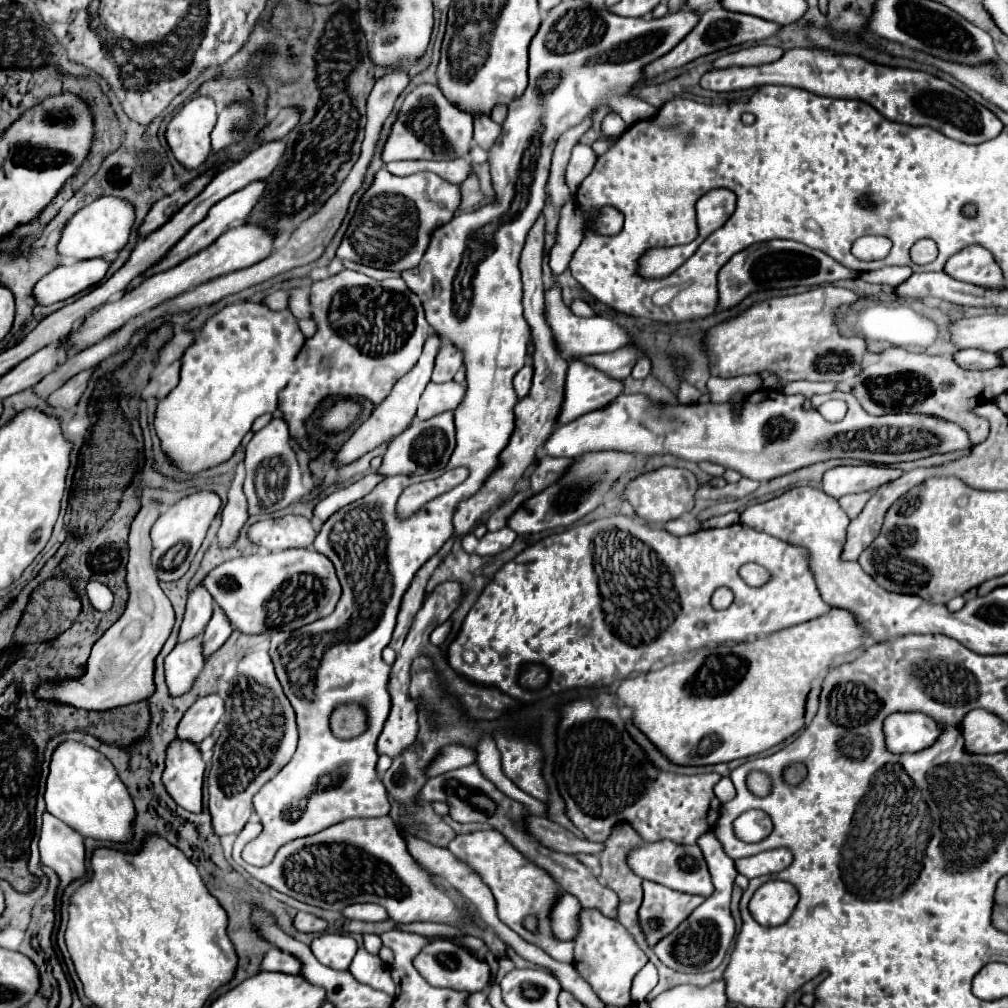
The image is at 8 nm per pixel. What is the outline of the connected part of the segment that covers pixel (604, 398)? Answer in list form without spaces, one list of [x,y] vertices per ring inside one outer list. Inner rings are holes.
[[[583,361],[571,363],[566,374],[565,405],[557,418],[558,424],[567,425],[561,425],[551,433],[547,441],[549,445],[543,445],[543,453],[549,457],[571,459],[595,451],[625,451],[647,457],[673,455],[695,463],[711,461],[725,469],[735,469],[753,481],[769,481],[827,459],[859,459],[877,465],[891,465],[915,461],[933,453],[971,449],[967,433],[951,421],[911,413],[873,417],[857,405],[857,399],[851,393],[843,391],[811,397],[815,407],[829,399],[843,399],[849,409],[845,419],[839,423],[825,421],[817,411],[803,411],[803,395],[783,395],[777,389],[759,389],[747,395],[739,407],[735,401],[681,405],[694,404],[701,396],[695,386],[684,380],[677,394],[680,403],[659,403],[643,393],[621,393],[623,379],[613,379]]]

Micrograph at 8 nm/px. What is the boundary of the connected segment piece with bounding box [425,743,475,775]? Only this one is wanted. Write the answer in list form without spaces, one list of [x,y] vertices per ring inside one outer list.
[[[453,743],[453,745],[445,745],[443,751],[439,753],[437,757],[437,763],[435,759],[429,763],[425,775],[439,775],[439,773],[445,773],[445,771],[453,771],[457,767],[467,767],[475,763],[475,753],[473,749],[461,745],[461,743]]]

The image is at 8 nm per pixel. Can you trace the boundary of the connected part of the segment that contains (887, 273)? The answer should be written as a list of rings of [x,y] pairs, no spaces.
[[[883,267],[879,271],[861,273],[859,279],[867,281],[867,283],[875,283],[875,285],[891,285],[891,287],[897,287],[897,285],[905,283],[911,273],[913,273],[911,267]]]

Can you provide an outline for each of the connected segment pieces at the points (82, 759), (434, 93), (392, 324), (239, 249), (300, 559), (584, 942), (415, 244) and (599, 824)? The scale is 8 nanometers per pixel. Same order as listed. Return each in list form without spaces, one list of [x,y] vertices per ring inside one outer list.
[[[61,743],[49,767],[47,789],[45,789],[45,803],[47,811],[73,827],[83,837],[91,837],[95,841],[111,841],[111,843],[127,843],[133,837],[135,825],[135,805],[129,797],[125,785],[117,777],[117,771],[109,761],[81,743]]]
[[[419,85],[403,101],[397,121],[383,149],[383,161],[397,159],[433,159],[451,161],[467,157],[473,147],[473,121],[467,113],[451,105],[439,87]]]
[[[341,271],[337,275],[331,275],[327,279],[315,281],[311,285],[311,305],[313,305],[313,321],[319,325],[317,333],[309,337],[297,357],[297,371],[285,391],[281,391],[281,401],[279,409],[283,411],[283,419],[289,425],[289,433],[299,439],[299,443],[309,451],[309,453],[319,453],[321,447],[311,447],[307,441],[307,431],[305,431],[305,419],[313,413],[317,403],[327,397],[327,395],[347,395],[347,397],[365,397],[377,405],[383,401],[391,385],[403,377],[413,365],[417,363],[425,339],[431,335],[431,325],[425,319],[423,313],[423,303],[413,293],[401,277],[397,279],[385,279],[385,281],[375,281],[363,273],[357,271]]]
[[[255,225],[231,227],[231,231],[225,231],[221,237],[217,237],[217,241],[213,241],[207,249],[203,249],[197,255],[185,259],[183,263],[179,263],[173,269],[167,269],[163,273],[157,273],[157,275],[145,279],[133,291],[117,297],[115,301],[105,303],[99,311],[93,311],[77,331],[69,333],[69,337],[67,337],[69,353],[77,353],[77,351],[85,349],[85,345],[97,343],[101,337],[107,337],[113,329],[119,329],[121,325],[125,325],[125,321],[131,321],[133,317],[137,317],[137,313],[145,313],[145,311],[153,309],[155,305],[161,305],[163,301],[169,301],[175,295],[185,293],[185,291],[201,285],[205,281],[217,279],[217,277],[227,275],[231,271],[245,269],[245,267],[265,259],[271,253],[271,247],[273,247],[273,233],[265,233],[265,229],[261,231]]]
[[[311,549],[237,557],[215,567],[203,579],[203,585],[213,595],[215,605],[227,613],[231,625],[243,633],[265,633],[273,627],[285,627],[285,631],[299,629],[333,613],[341,597],[333,563],[323,553]]]
[[[581,909],[577,935],[571,941],[575,945],[573,965],[581,975],[581,979],[585,979],[591,985],[597,997],[605,1005],[615,1005],[615,1007],[633,1005],[629,995],[631,981],[635,973],[647,963],[647,955],[637,947],[637,943],[625,931],[625,927],[619,925],[615,919],[605,917],[597,909]]]
[[[381,169],[375,183],[359,201],[357,213],[353,215],[351,225],[337,249],[337,257],[377,269],[413,269],[427,251],[431,233],[453,217],[459,201],[459,187],[433,173],[421,171],[407,177],[397,177]]]
[[[611,693],[577,699],[563,707],[563,719],[557,731],[557,749],[555,775],[559,791],[565,797],[569,819],[585,833],[587,840],[603,843],[609,837],[613,825],[617,825],[617,821],[625,821],[633,825],[633,829],[643,835],[645,841],[671,839],[679,845],[695,845],[697,839],[711,831],[717,823],[719,813],[711,811],[711,801],[715,799],[713,787],[721,775],[675,775],[657,771],[627,735],[625,721],[621,719],[619,707]]]

